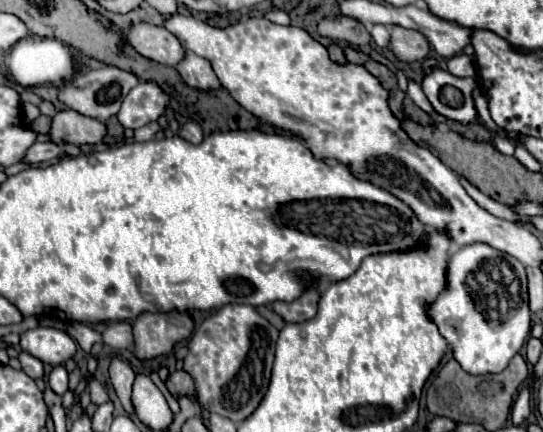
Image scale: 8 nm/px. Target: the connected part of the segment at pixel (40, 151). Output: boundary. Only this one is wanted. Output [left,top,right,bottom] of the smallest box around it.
[24,143,60,165]

